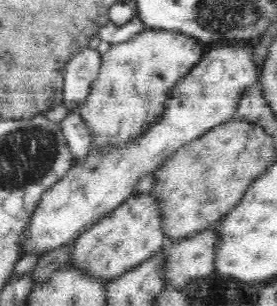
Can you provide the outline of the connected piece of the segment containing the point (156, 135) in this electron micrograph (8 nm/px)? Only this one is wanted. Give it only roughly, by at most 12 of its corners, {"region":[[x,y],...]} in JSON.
{"region":[[254,46],[204,50],[130,151],[78,160],[42,195],[19,257],[75,243],[184,144],[234,120]]}

